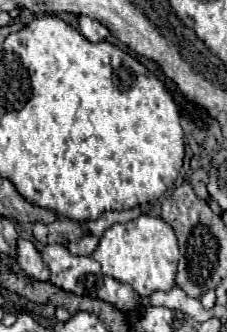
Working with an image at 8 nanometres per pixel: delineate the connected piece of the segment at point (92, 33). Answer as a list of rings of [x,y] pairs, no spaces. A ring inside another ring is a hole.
[[[79,17],[79,31],[89,39],[89,41],[103,41],[109,37],[109,29],[105,25],[101,25],[97,19],[93,17]]]

